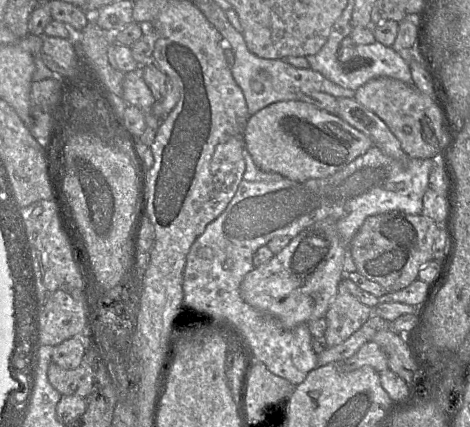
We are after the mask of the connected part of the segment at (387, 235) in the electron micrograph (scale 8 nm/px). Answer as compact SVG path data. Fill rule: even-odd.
M390 211L369 216L350 243L356 270L370 281L380 284L388 293L402 290L418 279L419 270L424 264L433 260L433 245L438 230L439 225L422 214L411 215L401 211Z

